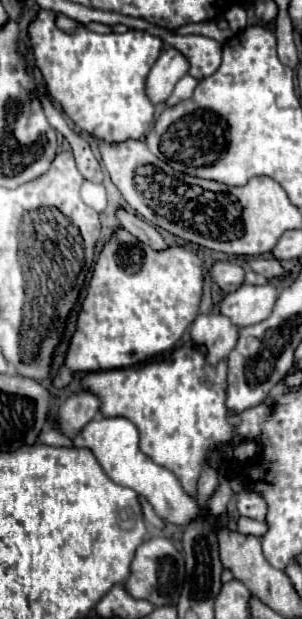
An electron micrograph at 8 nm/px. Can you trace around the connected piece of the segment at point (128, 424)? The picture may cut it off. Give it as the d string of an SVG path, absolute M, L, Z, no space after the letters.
M95 418L83 428L83 432L79 436L73 438L73 444L77 448L91 450L95 454L97 462L101 464L103 472L115 484L121 484L125 488L133 488L137 494L143 494L149 500L149 504L153 506L153 510L157 512L157 516L163 518L165 522L171 522L171 524L185 526L199 512L209 512L217 520L217 516L221 512L225 512L227 502L233 496L233 490L227 482L221 482L215 496L205 500L203 504L201 504L201 500L195 500L195 498L187 496L173 472L155 464L149 456L145 456L139 450L139 432L137 432L135 424L127 418Z

